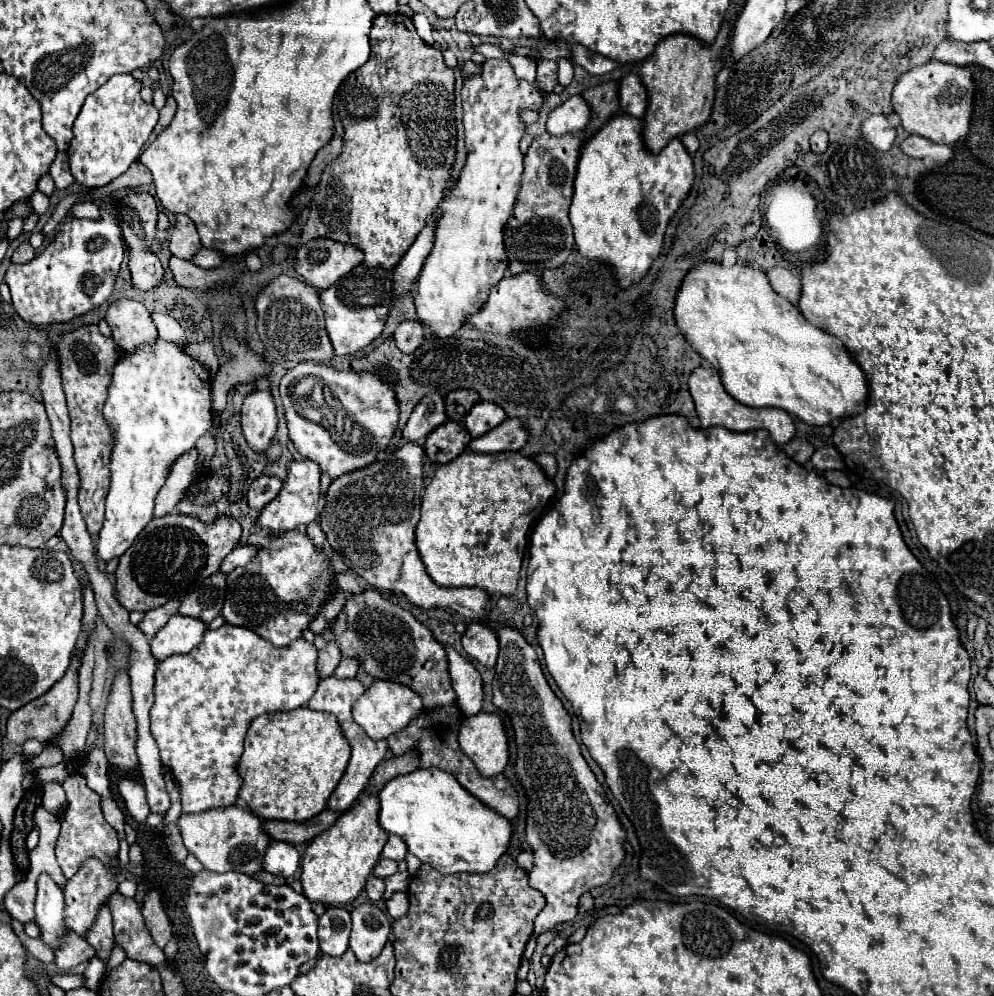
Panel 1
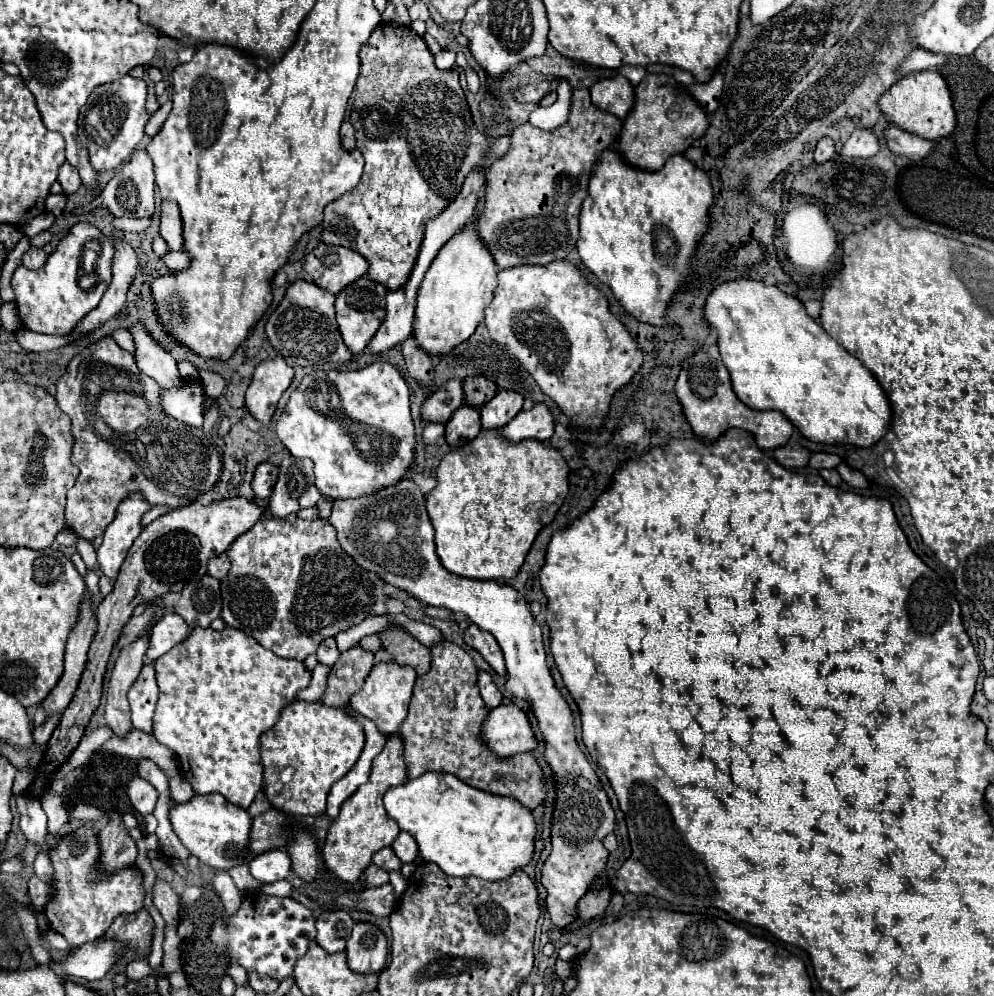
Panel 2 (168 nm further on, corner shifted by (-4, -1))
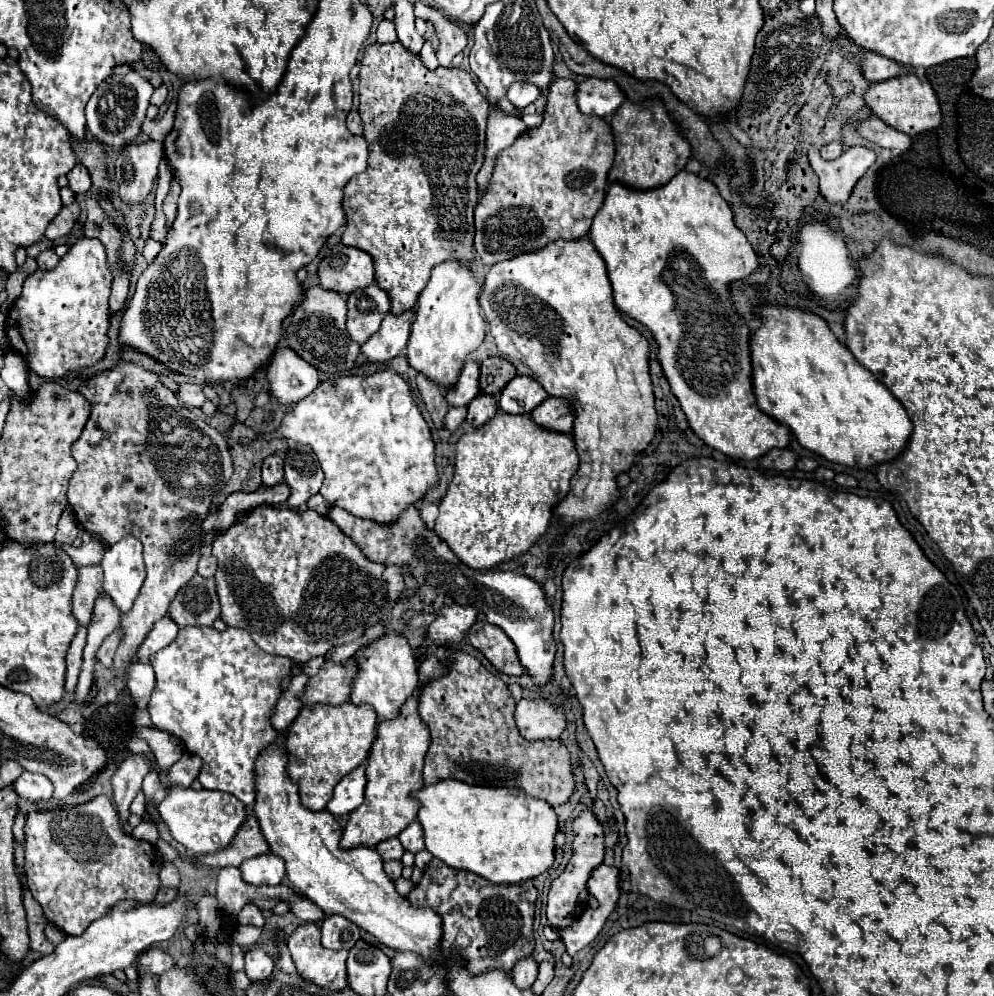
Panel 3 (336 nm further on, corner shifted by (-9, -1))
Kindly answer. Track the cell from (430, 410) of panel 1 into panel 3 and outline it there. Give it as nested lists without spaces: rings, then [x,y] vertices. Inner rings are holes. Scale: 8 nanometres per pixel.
[[[467,360],[465,368],[459,374],[459,380],[453,386],[449,386],[445,392],[445,400],[449,406],[467,406],[479,394],[477,374],[479,374],[479,366]]]

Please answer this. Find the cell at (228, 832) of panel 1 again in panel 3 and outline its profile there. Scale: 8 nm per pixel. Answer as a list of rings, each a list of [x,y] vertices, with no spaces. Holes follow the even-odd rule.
[[[169,788],[167,798],[157,806],[161,818],[171,830],[171,836],[183,844],[191,854],[203,856],[203,854],[215,854],[219,850],[225,850],[237,830],[243,826],[247,818],[247,808],[229,792],[221,790],[193,790],[193,788]]]

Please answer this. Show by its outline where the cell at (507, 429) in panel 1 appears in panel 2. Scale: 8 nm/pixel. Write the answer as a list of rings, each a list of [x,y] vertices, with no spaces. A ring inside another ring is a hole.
[[[542,402],[534,404],[530,410],[516,414],[516,418],[512,418],[512,422],[502,428],[502,434],[512,438],[512,442],[520,442],[522,438],[550,440],[554,434],[554,416]]]

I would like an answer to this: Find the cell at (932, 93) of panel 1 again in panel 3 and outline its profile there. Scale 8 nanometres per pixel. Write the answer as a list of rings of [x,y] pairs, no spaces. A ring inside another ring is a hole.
[[[903,74],[897,78],[885,80],[885,82],[875,82],[867,90],[865,100],[867,100],[867,106],[875,112],[875,116],[879,116],[885,124],[889,124],[909,136],[919,136],[923,132],[935,130],[943,120],[935,90],[931,88],[931,84],[925,76]]]

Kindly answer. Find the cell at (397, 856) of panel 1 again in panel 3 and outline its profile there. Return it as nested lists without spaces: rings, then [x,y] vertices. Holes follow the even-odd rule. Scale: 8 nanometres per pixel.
[[[411,822],[401,834],[399,834],[399,840],[403,844],[403,848],[411,854],[417,854],[425,848],[425,842],[423,842],[423,830],[421,826],[417,826],[417,822]]]

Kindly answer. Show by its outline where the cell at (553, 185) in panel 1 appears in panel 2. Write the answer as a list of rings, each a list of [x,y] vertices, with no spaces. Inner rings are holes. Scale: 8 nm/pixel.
[[[576,88],[564,126],[546,132],[532,124],[520,124],[512,132],[508,152],[486,172],[486,194],[476,222],[478,236],[492,252],[498,270],[564,260],[576,248],[578,216],[588,196],[594,164],[616,142],[620,130],[620,118],[598,110],[588,90]]]

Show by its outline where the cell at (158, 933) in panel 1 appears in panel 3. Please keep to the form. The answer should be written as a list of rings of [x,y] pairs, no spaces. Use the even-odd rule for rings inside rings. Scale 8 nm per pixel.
[[[171,862],[163,863],[161,872],[159,872],[159,880],[161,880],[163,888],[177,890],[179,888],[179,872],[177,872],[177,868]]]

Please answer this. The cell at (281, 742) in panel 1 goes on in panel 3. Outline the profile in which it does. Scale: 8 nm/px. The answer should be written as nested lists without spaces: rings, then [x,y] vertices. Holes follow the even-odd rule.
[[[351,702],[341,706],[309,704],[285,730],[285,750],[289,754],[287,770],[299,786],[303,806],[309,810],[323,810],[331,800],[335,784],[349,774],[357,764],[369,756],[371,744],[377,736],[377,714],[371,706],[355,706]]]

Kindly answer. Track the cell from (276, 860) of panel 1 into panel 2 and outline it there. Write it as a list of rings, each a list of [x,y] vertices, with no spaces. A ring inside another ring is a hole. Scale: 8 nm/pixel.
[[[268,850],[248,862],[250,874],[262,884],[274,884],[290,874],[290,856],[286,850]]]

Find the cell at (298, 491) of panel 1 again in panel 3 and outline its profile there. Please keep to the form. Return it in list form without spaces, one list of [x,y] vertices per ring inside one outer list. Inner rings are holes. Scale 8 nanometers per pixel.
[[[293,444],[285,454],[285,484],[291,488],[287,506],[297,510],[311,496],[315,496],[323,484],[323,470],[309,446]]]

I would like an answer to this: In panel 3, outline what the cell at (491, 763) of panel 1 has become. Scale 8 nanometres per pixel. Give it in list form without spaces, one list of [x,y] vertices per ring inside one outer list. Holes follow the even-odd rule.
[[[519,700],[515,706],[515,724],[519,734],[529,742],[553,740],[565,728],[565,714],[547,700]]]

